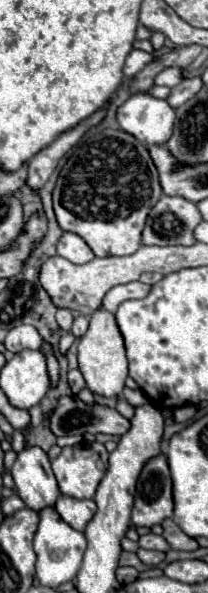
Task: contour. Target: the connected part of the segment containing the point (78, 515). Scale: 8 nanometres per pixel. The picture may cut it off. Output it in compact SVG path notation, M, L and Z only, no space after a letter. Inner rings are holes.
M60 495L56 501L56 511L70 527L74 527L76 531L84 531L84 527L96 513L96 503L92 499L74 499Z

